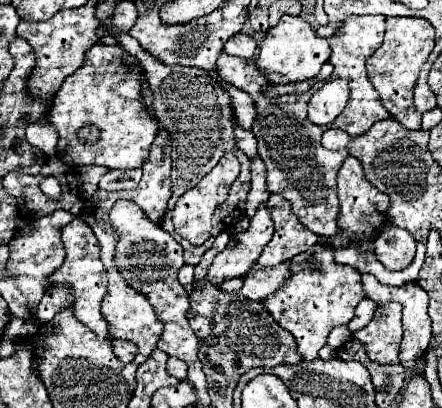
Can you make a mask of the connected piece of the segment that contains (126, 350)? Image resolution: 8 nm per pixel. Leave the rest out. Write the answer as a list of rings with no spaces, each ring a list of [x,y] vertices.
[[[114,340],[114,354],[116,354],[122,362],[132,362],[134,356],[138,354],[138,348],[134,346],[134,342]]]

